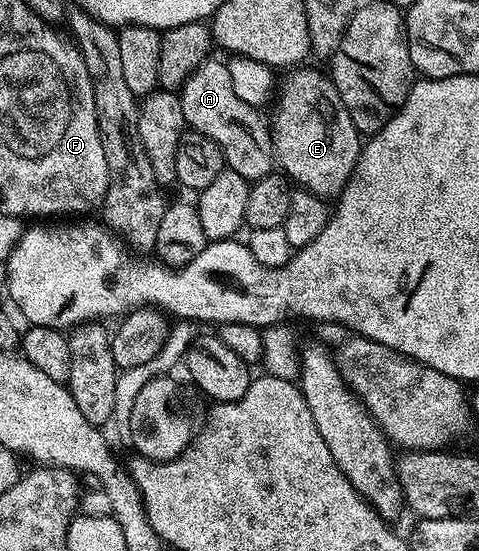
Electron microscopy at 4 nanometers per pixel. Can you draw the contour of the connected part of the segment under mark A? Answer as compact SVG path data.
M217 58L206 60L182 83L180 95L186 128L204 134L204 138L212 138L212 142L220 146L229 171L251 182L275 171L276 157L271 129L267 121L266 124L262 121L263 113L259 109L236 98L236 90L232 90L232 74L225 63L221 64Z

